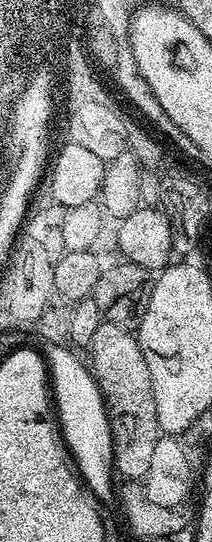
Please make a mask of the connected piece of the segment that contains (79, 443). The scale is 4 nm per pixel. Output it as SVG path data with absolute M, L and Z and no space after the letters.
M49 343L46 349L48 349L46 364L50 369L50 384L54 389L54 408L58 413L58 423L62 429L65 445L71 452L89 493L101 505L108 504L114 500L114 484L112 488L114 465L112 432L108 429L108 414L104 410L104 399L100 396L96 380L86 367L85 361L83 364L71 347Z

